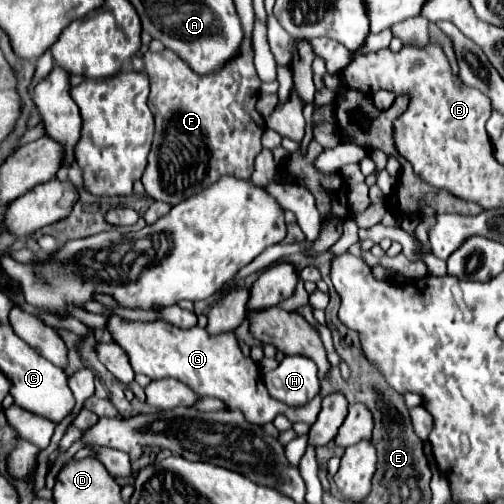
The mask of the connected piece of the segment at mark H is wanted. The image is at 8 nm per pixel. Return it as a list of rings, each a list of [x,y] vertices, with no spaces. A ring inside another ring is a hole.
[[[286,356],[276,370],[264,374],[264,386],[268,394],[288,406],[302,406],[310,402],[320,392],[320,380],[316,374],[316,364],[308,356]]]

